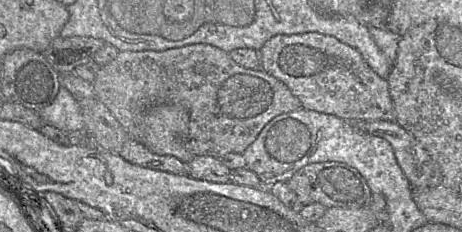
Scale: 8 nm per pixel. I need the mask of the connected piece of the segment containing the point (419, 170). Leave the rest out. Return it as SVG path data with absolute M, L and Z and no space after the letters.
M347 120L355 128L387 140L394 150L400 168L412 188L430 189L442 181L442 172L435 159L398 123L385 120Z

